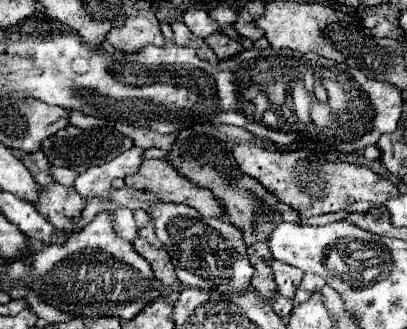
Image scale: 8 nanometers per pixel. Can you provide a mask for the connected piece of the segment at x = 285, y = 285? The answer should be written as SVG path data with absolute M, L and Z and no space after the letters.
M272 261L270 269L274 273L274 281L278 285L278 295L282 297L294 297L294 287L298 287L300 279L302 279L302 271L298 267L292 267L288 263L282 261Z

